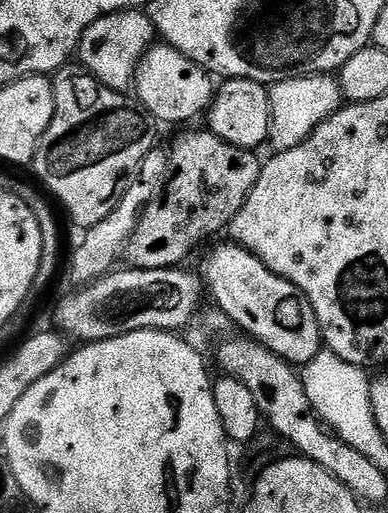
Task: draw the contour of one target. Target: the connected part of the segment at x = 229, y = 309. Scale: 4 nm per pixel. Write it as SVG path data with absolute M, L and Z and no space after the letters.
M225 242L210 252L206 260L204 284L214 295L213 303L228 314L234 326L245 335L272 350L291 366L305 366L324 348L324 337L318 329L316 314L302 292L280 278L247 248Z

